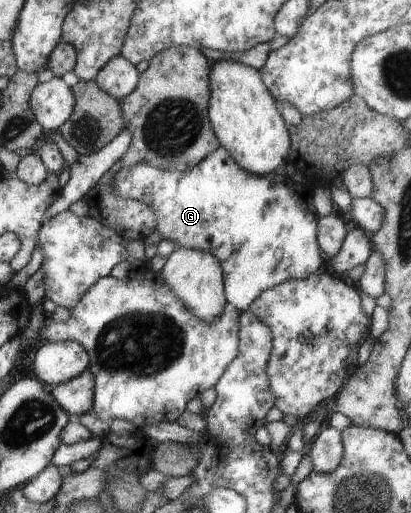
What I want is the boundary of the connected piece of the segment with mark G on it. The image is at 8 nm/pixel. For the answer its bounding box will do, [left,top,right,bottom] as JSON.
[112,145,325,312]

